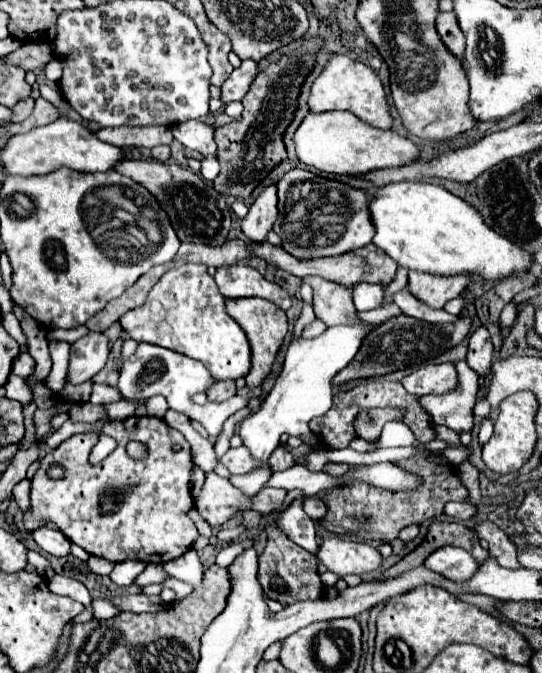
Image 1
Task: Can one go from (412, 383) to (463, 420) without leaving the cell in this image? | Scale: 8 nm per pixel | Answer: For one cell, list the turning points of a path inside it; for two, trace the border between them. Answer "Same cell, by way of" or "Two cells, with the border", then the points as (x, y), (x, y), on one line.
Two cells, with the border (419, 397), (426, 396), (429, 394), (442, 395), (446, 392), (449, 392), (450, 390), (453, 390), (458, 383), (454, 363)

